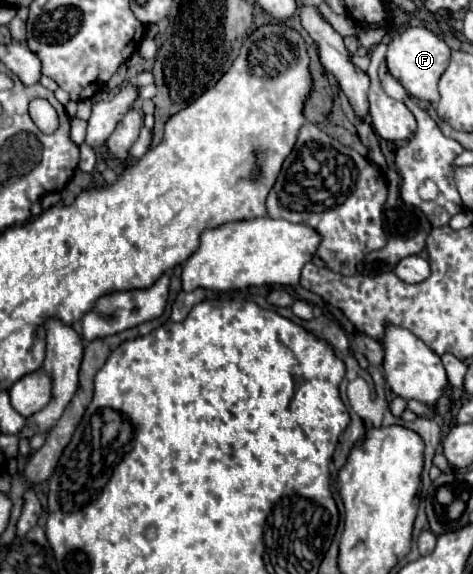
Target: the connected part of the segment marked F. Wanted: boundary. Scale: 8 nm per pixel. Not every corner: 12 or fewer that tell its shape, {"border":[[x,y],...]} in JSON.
{"border":[[418,25],[386,51],[394,79],[416,99],[436,103],[450,47]]}

